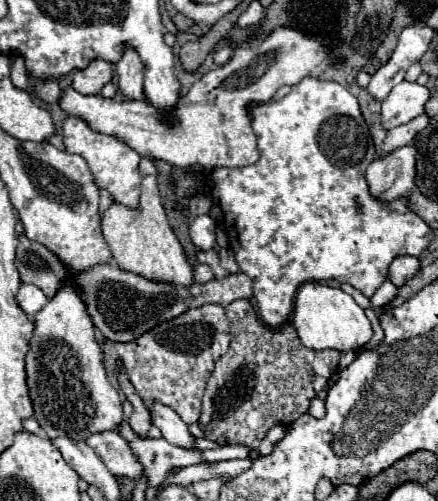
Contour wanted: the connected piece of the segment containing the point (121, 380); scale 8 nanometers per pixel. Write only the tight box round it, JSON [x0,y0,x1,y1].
[118,372,152,438]

